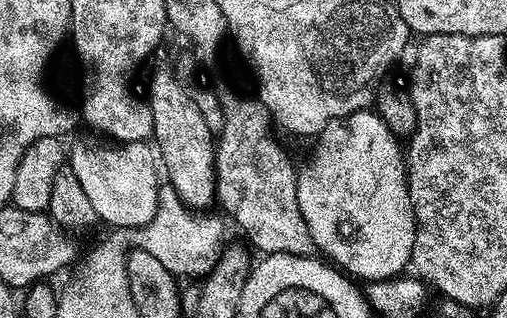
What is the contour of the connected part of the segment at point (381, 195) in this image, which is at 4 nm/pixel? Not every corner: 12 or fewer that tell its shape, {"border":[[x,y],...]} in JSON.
{"border":[[337,117],[297,169],[316,250],[363,283],[408,268],[405,157]]}

